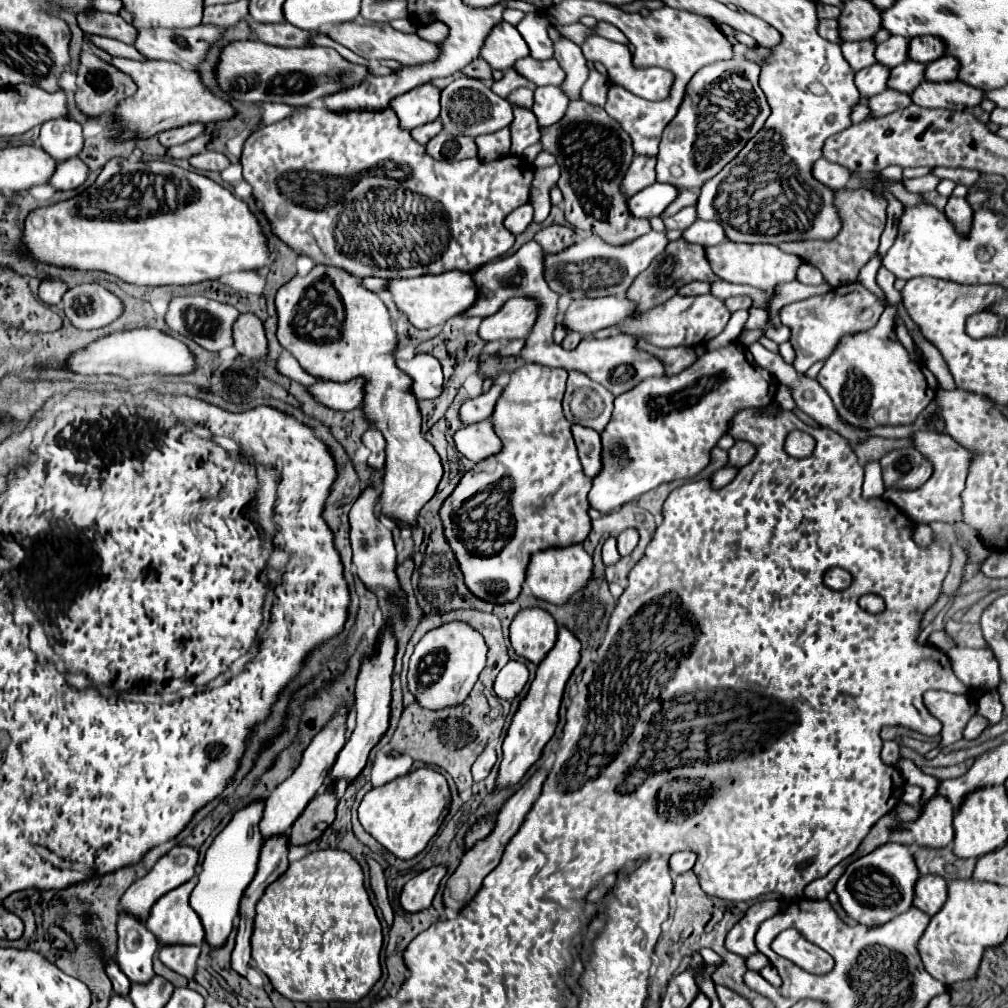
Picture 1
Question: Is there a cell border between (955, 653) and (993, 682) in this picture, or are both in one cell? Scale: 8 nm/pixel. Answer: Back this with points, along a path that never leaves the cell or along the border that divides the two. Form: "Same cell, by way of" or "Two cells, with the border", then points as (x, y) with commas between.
Same cell, by way of (992, 671)

